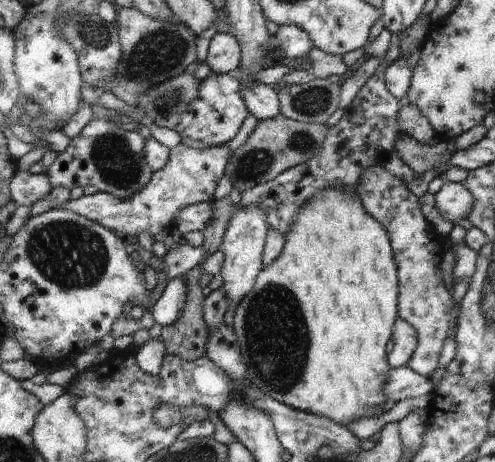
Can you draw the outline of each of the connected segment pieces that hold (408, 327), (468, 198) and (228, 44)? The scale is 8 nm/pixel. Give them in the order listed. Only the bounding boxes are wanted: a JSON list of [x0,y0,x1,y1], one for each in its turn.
[[387,314,417,368],[435,181,474,225],[205,33,242,74]]

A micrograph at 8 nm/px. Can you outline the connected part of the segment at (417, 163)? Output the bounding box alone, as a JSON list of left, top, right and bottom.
[394,131,450,174]

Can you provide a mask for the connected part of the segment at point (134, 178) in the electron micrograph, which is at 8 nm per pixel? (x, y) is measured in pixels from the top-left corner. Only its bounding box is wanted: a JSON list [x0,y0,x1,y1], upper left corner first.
[48,118,155,199]

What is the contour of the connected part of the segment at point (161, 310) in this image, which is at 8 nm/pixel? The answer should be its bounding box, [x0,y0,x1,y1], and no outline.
[152,277,189,326]

